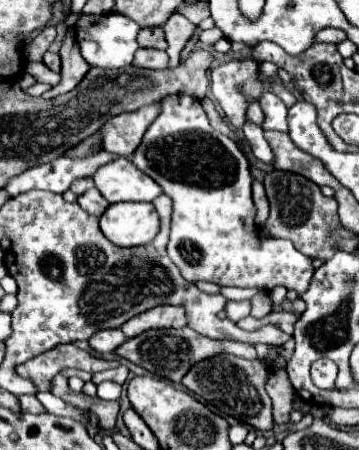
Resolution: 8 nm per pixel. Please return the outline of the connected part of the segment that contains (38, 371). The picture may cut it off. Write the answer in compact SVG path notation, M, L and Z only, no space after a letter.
M74 344L54 346L52 350L16 366L16 372L24 378L34 380L40 392L48 392L52 388L52 378L60 374L64 368L76 368L84 372L100 372L114 368L116 360L102 360L92 356L88 350L82 350Z

